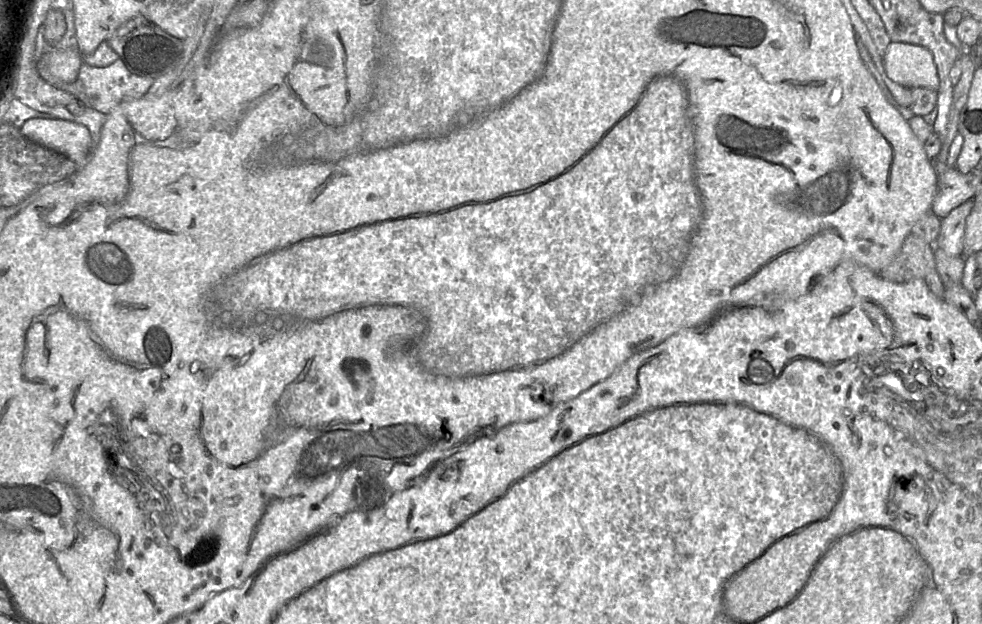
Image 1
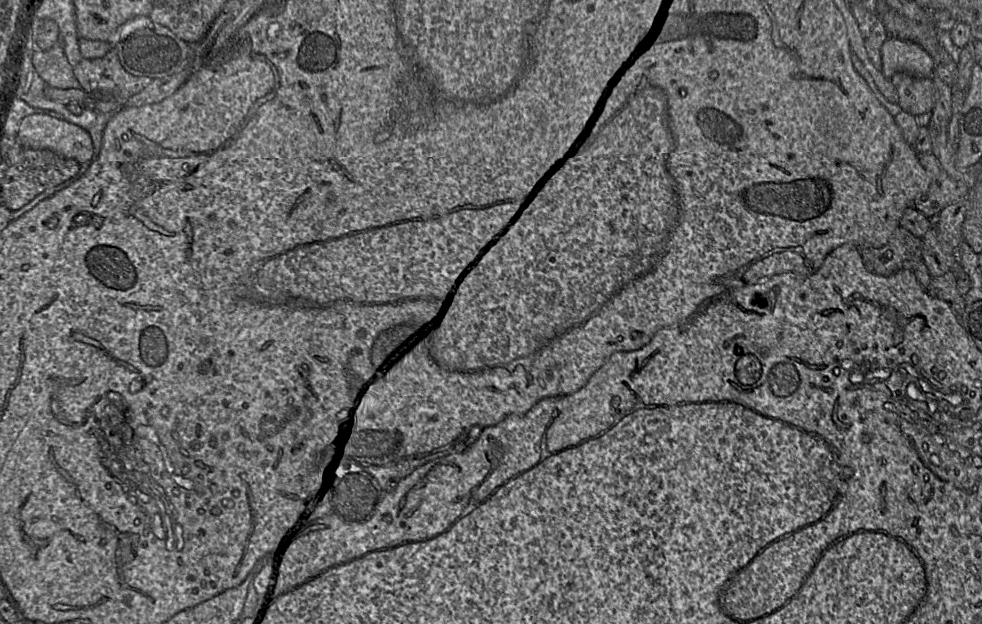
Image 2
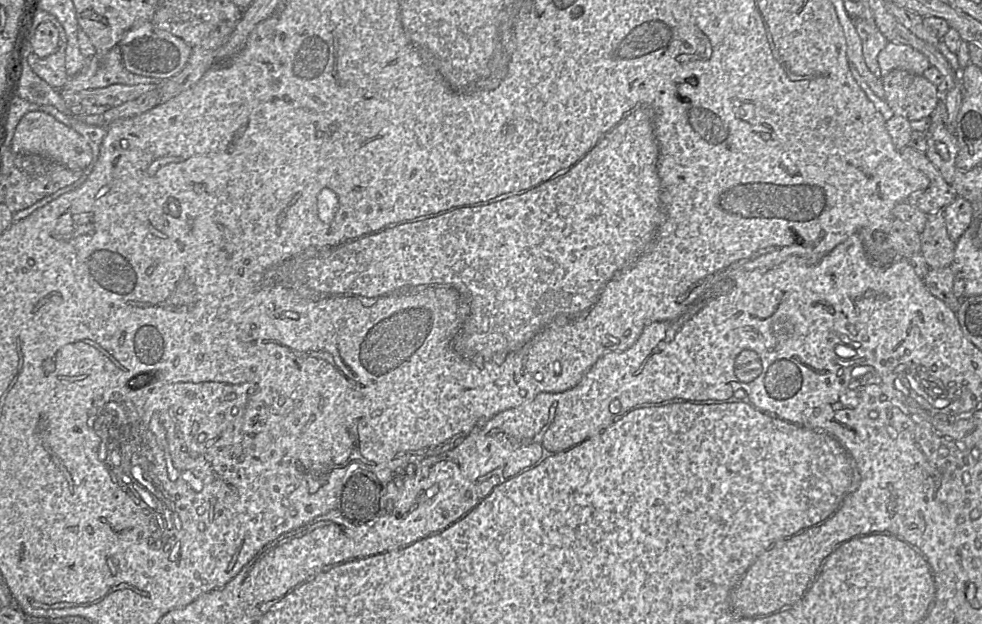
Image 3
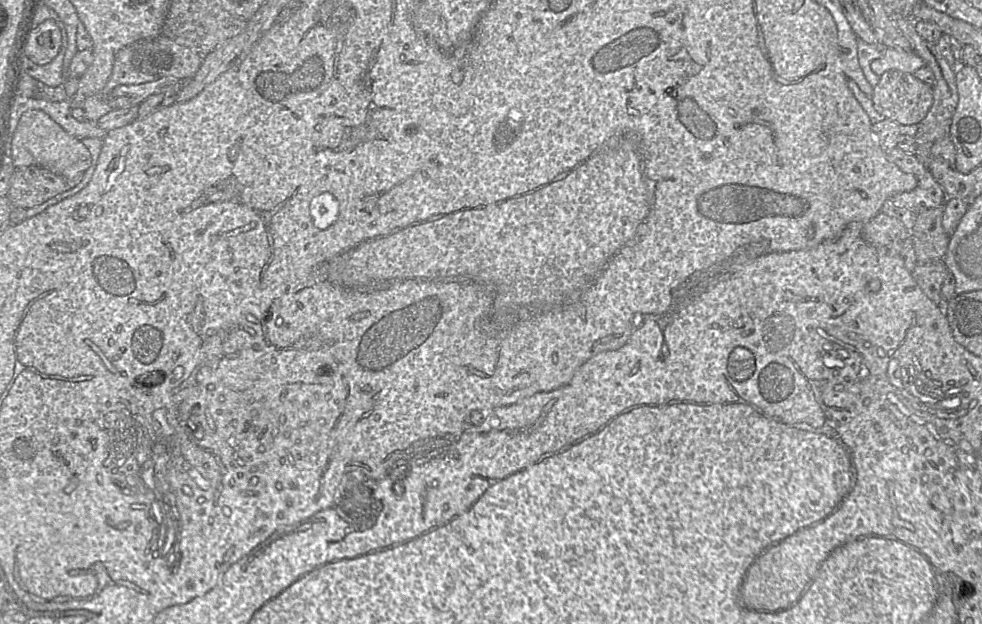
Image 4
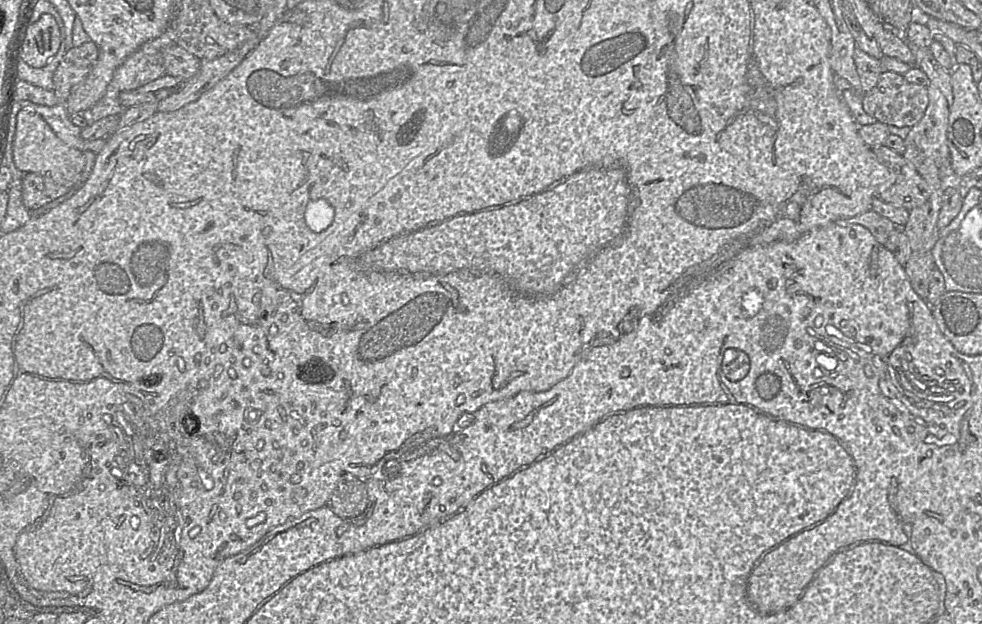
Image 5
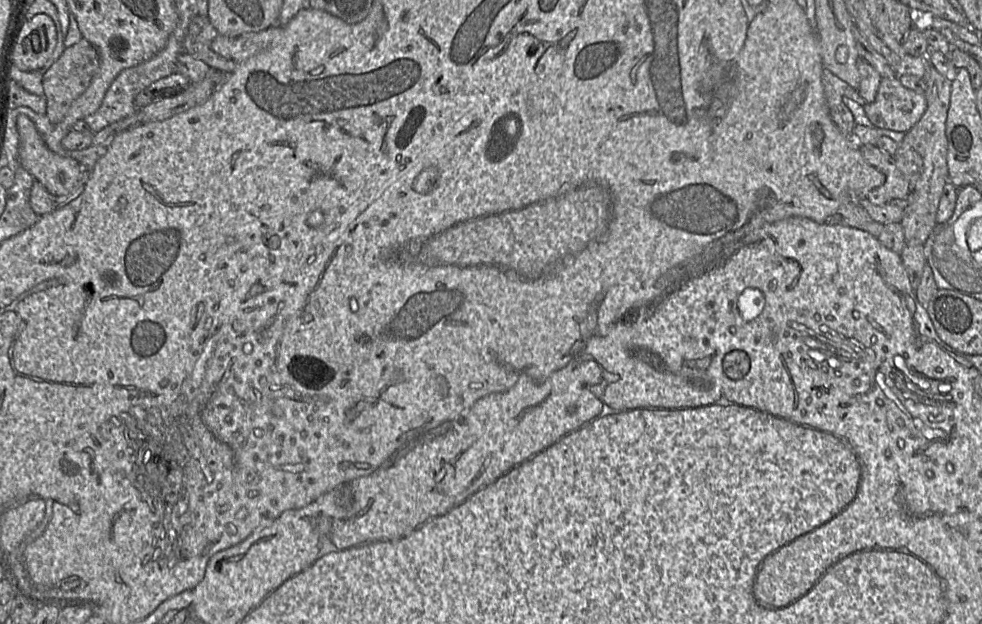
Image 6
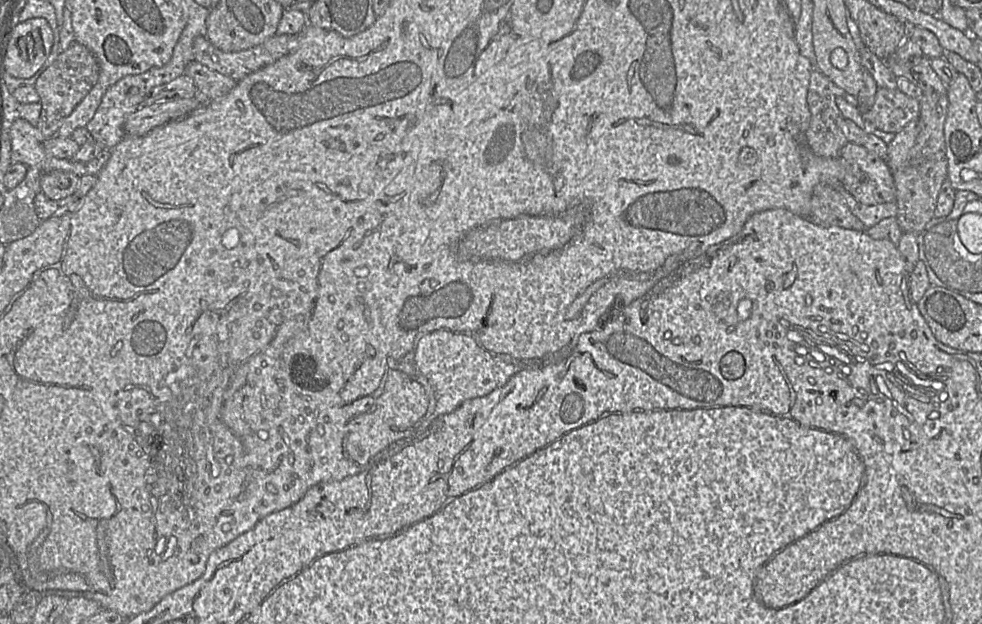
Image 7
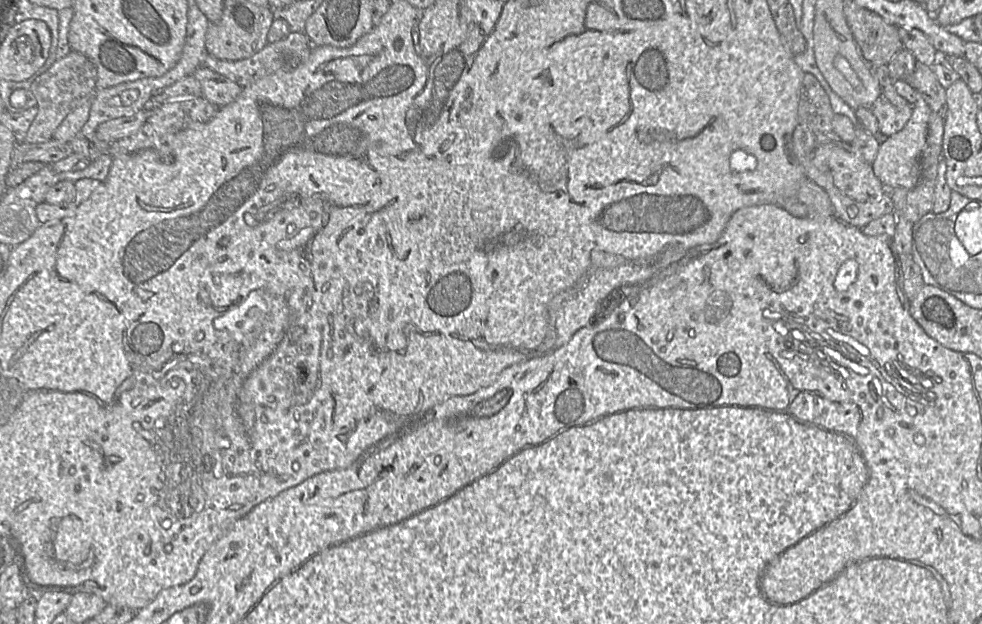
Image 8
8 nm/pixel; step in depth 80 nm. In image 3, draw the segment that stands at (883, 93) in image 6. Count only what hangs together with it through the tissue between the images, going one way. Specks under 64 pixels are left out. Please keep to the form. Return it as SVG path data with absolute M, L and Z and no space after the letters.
M894 69L882 77L884 100L894 115L916 121L930 118L941 99L940 89L921 75Z

